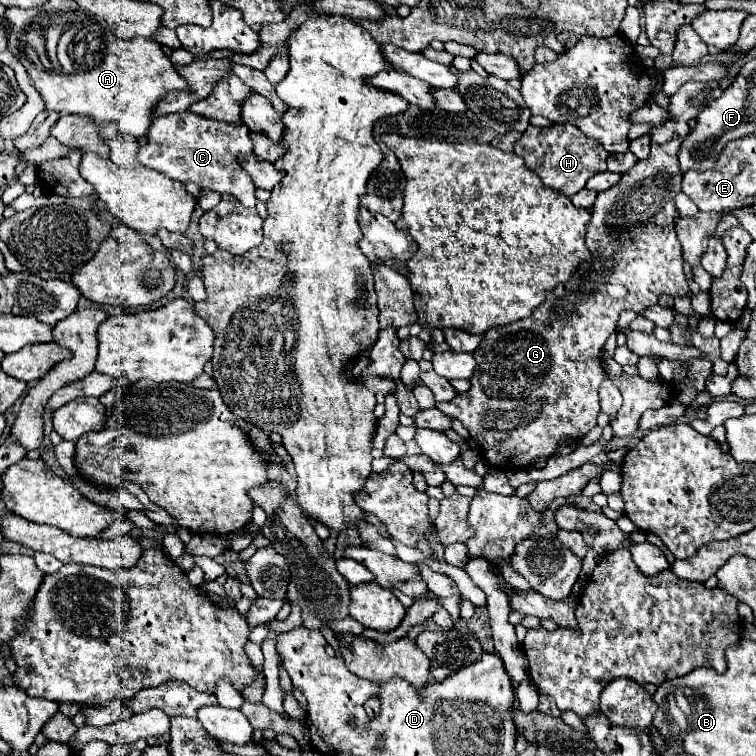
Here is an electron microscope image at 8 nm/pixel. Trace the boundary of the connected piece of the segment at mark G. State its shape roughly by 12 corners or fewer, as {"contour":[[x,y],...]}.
{"contour":[[683,84],[599,192],[595,262],[495,326],[435,408],[491,466],[597,424],[623,310],[687,296],[677,152],[719,84]]}

